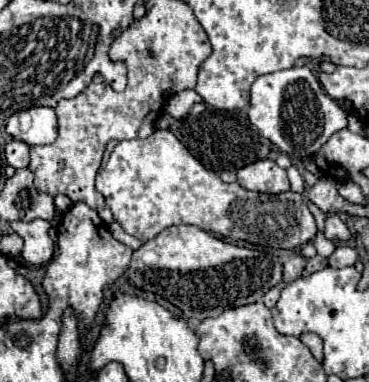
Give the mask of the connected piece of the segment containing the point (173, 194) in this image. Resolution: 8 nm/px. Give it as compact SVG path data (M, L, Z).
M156 130L144 140L118 142L98 172L96 190L104 196L114 220L142 242L174 224L194 224L222 238L286 250L296 250L316 236L316 222L302 194L292 190L262 194L244 190L238 182L222 182L170 130Z

